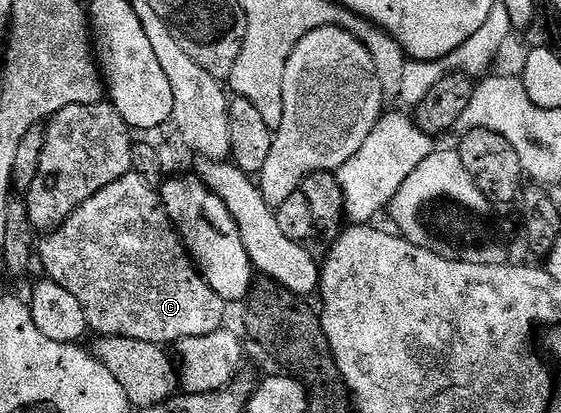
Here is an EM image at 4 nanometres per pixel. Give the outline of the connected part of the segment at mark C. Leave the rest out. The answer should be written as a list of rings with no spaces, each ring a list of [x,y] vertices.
[[[130,173],[122,176],[122,180],[114,180],[114,184],[102,188],[102,192],[98,192],[93,198],[86,200],[86,204],[78,207],[57,230],[51,231],[45,238],[48,239],[44,243],[41,241],[38,246],[38,262],[40,260],[44,265],[45,272],[48,273],[45,274],[47,281],[62,284],[62,288],[66,288],[66,292],[70,292],[70,296],[74,296],[74,300],[78,300],[78,304],[82,304],[82,312],[88,321],[89,331],[95,332],[97,330],[95,332],[97,335],[105,338],[122,336],[130,340],[146,340],[155,346],[167,347],[168,342],[179,344],[181,340],[190,336],[210,336],[225,325],[225,302],[217,296],[214,288],[210,288],[210,284],[206,284],[206,280],[196,269],[191,256],[184,249],[184,242],[168,219],[168,213],[164,211],[164,204],[160,201],[159,193],[154,189],[153,183],[147,182],[142,176]]]

